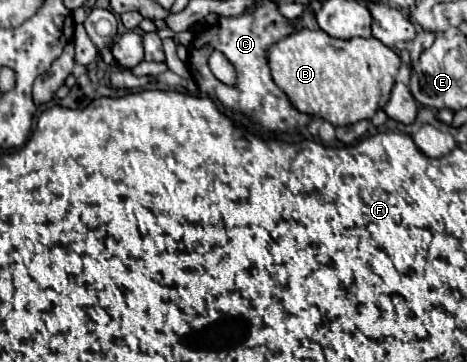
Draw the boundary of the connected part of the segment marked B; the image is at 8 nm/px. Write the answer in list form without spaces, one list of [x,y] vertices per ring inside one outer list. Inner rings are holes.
[[[300,29],[270,45],[268,67],[274,83],[286,93],[294,109],[310,117],[324,119],[334,127],[348,127],[362,119],[372,119],[374,113],[380,109],[382,99],[388,99],[400,67],[400,59],[390,47],[386,47],[374,37],[368,39],[356,37],[350,41],[342,41],[342,39],[332,39],[322,29]]]

